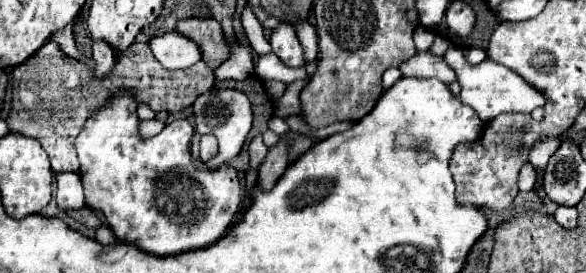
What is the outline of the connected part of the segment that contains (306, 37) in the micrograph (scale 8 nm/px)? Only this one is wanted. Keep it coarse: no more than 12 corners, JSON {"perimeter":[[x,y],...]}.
{"perimeter":[[296,21],[300,45],[306,63],[318,55],[318,39],[308,21]]}

